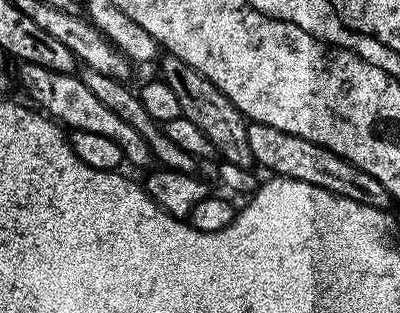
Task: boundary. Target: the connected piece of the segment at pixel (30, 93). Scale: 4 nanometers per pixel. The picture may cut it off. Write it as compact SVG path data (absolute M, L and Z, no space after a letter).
M31 62L25 63L21 69L22 71L16 74L17 81L18 78L22 81L27 96L31 98L29 101L43 115L49 116L67 129L99 133L110 140L115 140L123 157L134 167L144 168L143 170L153 167L154 157L144 138L130 124L126 124L114 112L105 108L104 104L82 82L81 77L64 72L52 72L52 68L40 68L40 64Z

